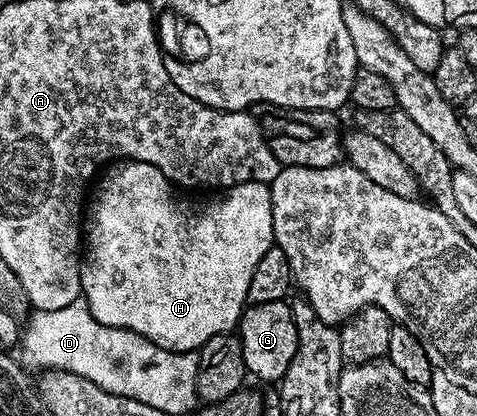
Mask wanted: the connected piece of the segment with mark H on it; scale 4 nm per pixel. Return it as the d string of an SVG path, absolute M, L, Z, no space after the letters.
M120 160L110 167L102 170L98 178L99 186L94 186L93 196L89 201L89 208L85 213L85 252L81 257L81 297L86 301L93 319L97 323L128 329L145 339L149 339L157 347L165 347L174 353L189 353L197 351L213 335L232 332L238 326L239 318L248 304L247 292L249 279L253 279L253 271L257 271L257 263L261 263L261 255L275 245L275 232L273 231L273 207L271 206L271 186L261 181L246 181L240 185L232 185L222 195L215 195L212 201L190 201L190 196L180 195L173 188L170 181L157 167L144 161Z

